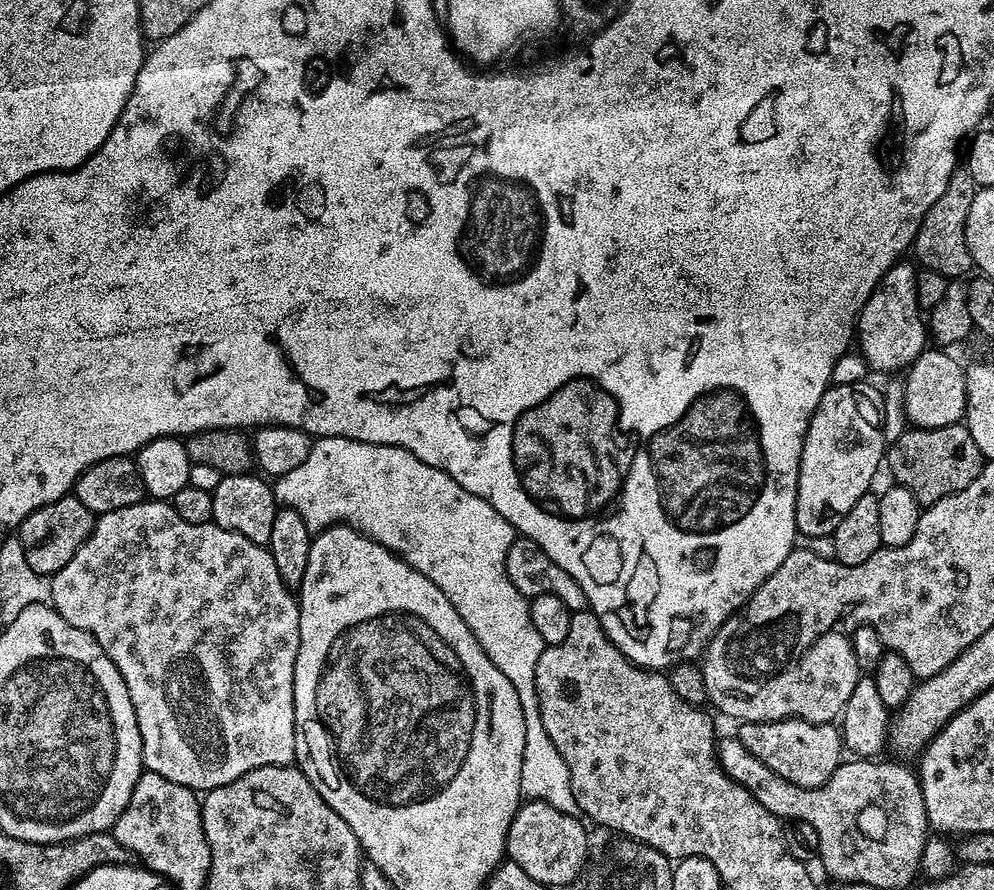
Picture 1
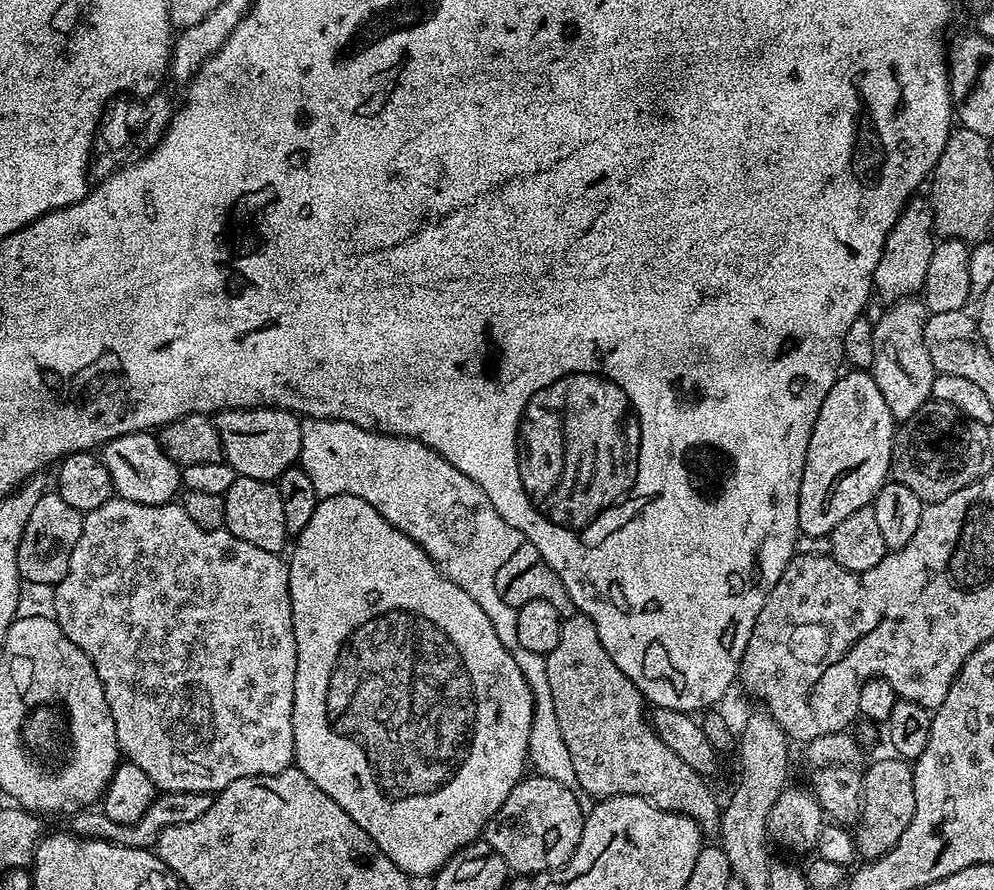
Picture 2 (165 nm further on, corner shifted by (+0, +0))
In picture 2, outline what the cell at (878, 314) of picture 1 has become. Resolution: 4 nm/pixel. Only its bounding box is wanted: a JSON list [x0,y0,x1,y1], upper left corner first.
[872,194,938,302]

